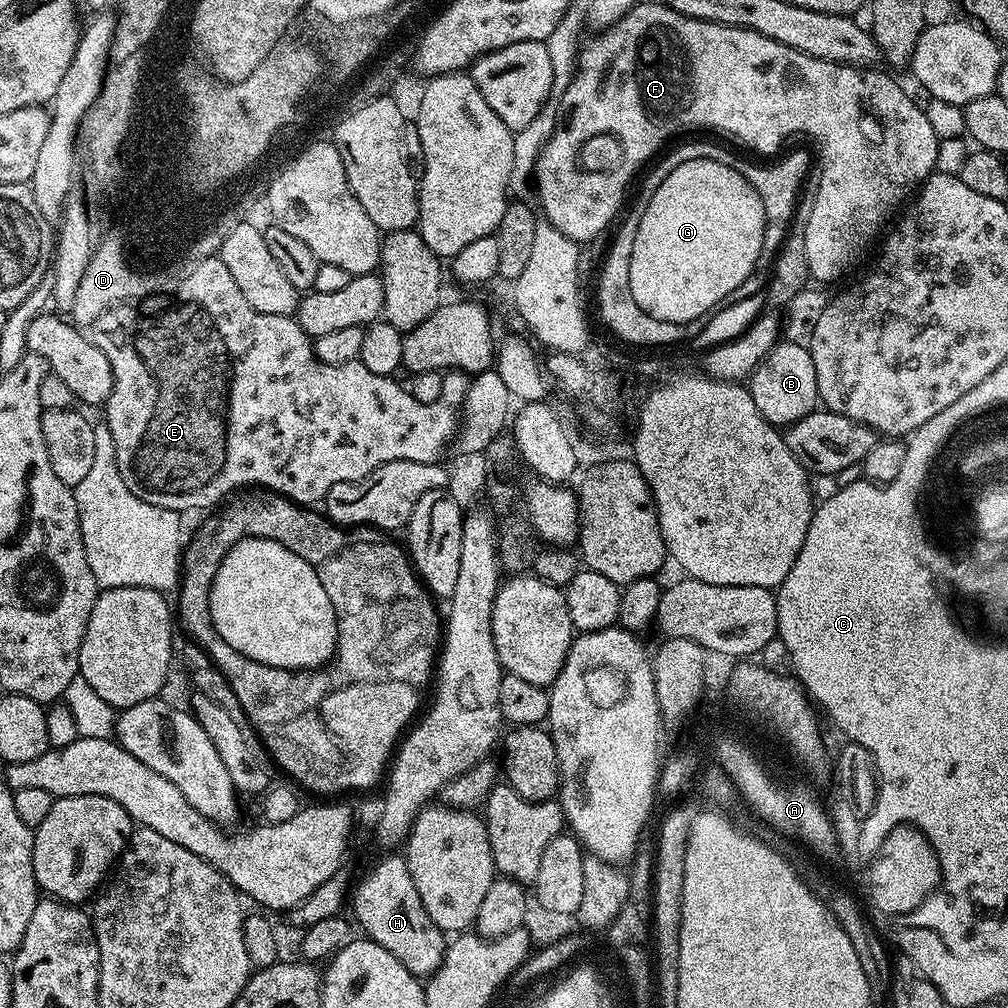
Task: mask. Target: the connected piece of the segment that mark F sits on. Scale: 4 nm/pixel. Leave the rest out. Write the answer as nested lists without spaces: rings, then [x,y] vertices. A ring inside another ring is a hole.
[[[638,2],[617,24],[605,28],[593,36],[596,37],[588,45],[585,43],[579,49],[576,72],[572,76],[570,86],[558,100],[556,132],[548,139],[544,151],[536,159],[534,173],[536,192],[540,195],[541,206],[544,207],[543,219],[547,223],[553,224],[562,234],[566,234],[577,242],[585,242],[584,240],[592,240],[595,236],[602,235],[604,227],[612,219],[614,219],[613,221],[617,219],[618,213],[625,203],[624,187],[631,182],[632,175],[636,171],[639,173],[657,155],[655,152],[667,142],[668,135],[675,130],[676,124],[681,124],[684,128],[717,128],[718,131],[725,132],[726,135],[733,136],[734,139],[741,140],[744,144],[749,144],[756,152],[777,151],[776,153],[779,153],[781,151],[781,149],[779,150],[780,143],[791,132],[805,132],[806,135],[813,136],[820,143],[820,177],[815,181],[818,186],[818,194],[811,197],[812,213],[809,214],[808,221],[802,225],[808,275],[813,281],[838,279],[859,258],[860,251],[876,235],[878,235],[877,237],[881,235],[880,227],[887,222],[888,212],[894,211],[899,206],[900,199],[908,192],[908,187],[911,184],[913,186],[919,185],[927,180],[937,167],[936,159],[940,156],[942,141],[937,136],[934,126],[930,126],[927,111],[919,108],[904,93],[903,86],[894,77],[887,76],[887,74],[892,75],[887,71],[884,71],[885,73],[875,72],[877,69],[872,66],[835,64],[822,58],[807,56],[790,46],[782,46],[782,42],[774,42],[774,38],[766,38],[749,28],[729,28],[725,31],[721,25],[708,24],[705,20],[695,20],[689,16],[678,14],[664,2],[660,2],[660,4]]]

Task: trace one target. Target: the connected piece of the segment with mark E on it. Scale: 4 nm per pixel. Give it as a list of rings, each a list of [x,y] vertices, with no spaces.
[[[216,255],[212,260],[208,260],[208,264],[204,264],[204,268],[200,268],[200,272],[196,272],[196,276],[192,276],[192,280],[188,281],[184,290],[186,294],[182,294],[181,300],[176,300],[172,308],[164,308],[164,304],[145,304],[143,300],[118,304],[100,314],[90,325],[91,340],[102,350],[102,354],[106,354],[112,367],[112,389],[108,399],[102,405],[102,411],[104,411],[102,420],[107,424],[114,438],[118,474],[122,474],[122,482],[126,482],[130,494],[142,498],[142,502],[150,502],[159,508],[168,508],[172,512],[181,514],[187,513],[187,508],[212,510],[225,498],[231,497],[235,493],[232,491],[239,484],[248,484],[244,486],[259,486],[269,492],[278,492],[301,506],[316,506],[323,501],[330,486],[338,486],[338,482],[354,482],[358,478],[366,478],[366,474],[370,474],[386,462],[405,460],[438,464],[445,459],[444,451],[447,450],[452,435],[454,435],[453,440],[457,435],[458,425],[462,420],[464,400],[468,396],[470,380],[465,373],[459,370],[449,371],[444,376],[444,392],[438,398],[438,402],[423,404],[418,402],[418,398],[412,396],[407,387],[400,388],[395,375],[370,374],[366,366],[359,362],[324,364],[316,359],[316,349],[310,338],[330,334],[333,330],[342,330],[346,326],[364,328],[381,319],[384,311],[384,282],[379,275],[353,276],[350,282],[346,282],[343,290],[334,290],[331,294],[312,290],[301,295],[294,318],[278,314],[262,314],[254,310],[254,306],[250,306],[250,302],[242,298],[242,290],[238,290],[230,270],[226,270],[226,262],[216,264]]]

